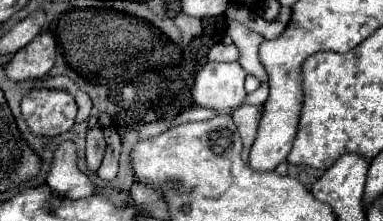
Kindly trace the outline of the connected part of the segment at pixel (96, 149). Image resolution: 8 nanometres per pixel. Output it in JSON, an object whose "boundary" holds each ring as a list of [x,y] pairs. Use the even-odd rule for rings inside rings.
{"boundary":[[[95,127],[87,133],[87,155],[89,155],[89,161],[87,161],[87,167],[91,171],[97,171],[101,161],[103,161],[103,153],[105,153],[105,139],[103,139],[103,129]]]}

